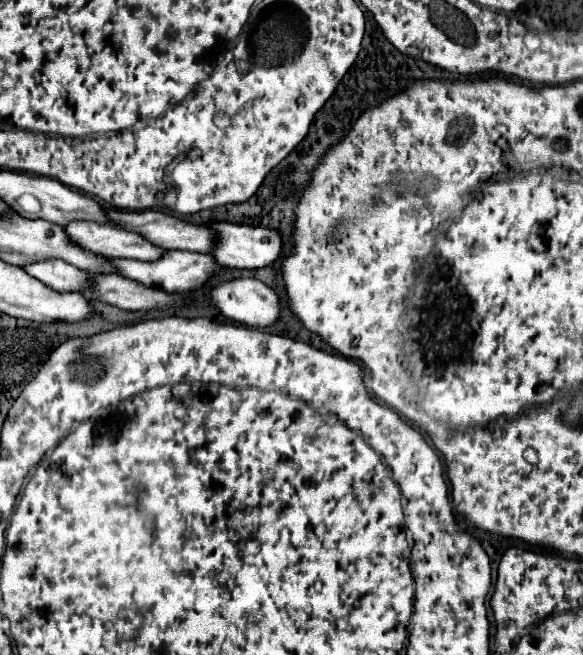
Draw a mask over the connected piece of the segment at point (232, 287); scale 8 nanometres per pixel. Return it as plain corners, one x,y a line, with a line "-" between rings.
255,278
221,282
211,290
209,296
225,318
247,326
271,326
281,314
279,296
275,290

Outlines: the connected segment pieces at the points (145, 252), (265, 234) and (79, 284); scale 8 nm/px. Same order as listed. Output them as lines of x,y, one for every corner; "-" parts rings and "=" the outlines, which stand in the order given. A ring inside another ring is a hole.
71,222
71,226
67,226
65,232
77,244
83,244
85,248
91,248
107,258
153,262
165,254
161,246
155,246
145,236
111,224
105,226
95,222
=
211,224
217,232
215,260
225,268
265,268
281,256
281,236
271,228
=
63,260
35,262
25,272
59,292
87,292
91,288
91,276
71,264
63,264

